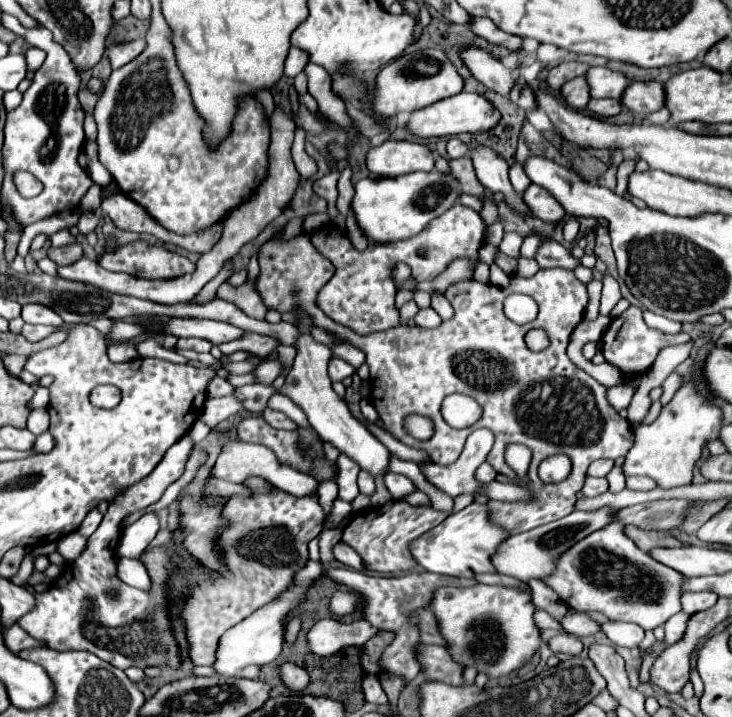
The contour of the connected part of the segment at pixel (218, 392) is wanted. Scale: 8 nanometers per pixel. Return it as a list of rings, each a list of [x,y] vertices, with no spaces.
[[[212,377],[212,381],[208,383],[208,391],[206,391],[206,397],[208,399],[212,399],[212,397],[224,397],[224,395],[232,395],[232,391],[234,391],[234,387],[226,381],[226,379],[222,379],[222,377]]]

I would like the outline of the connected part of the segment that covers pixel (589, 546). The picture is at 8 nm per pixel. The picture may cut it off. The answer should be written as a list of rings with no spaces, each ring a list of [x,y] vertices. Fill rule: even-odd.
[[[610,523],[600,531],[578,541],[556,563],[552,577],[544,577],[560,597],[580,613],[600,611],[610,621],[632,621],[644,631],[664,625],[668,617],[680,611],[682,575],[638,549],[624,533],[620,523]],[[574,565],[606,565],[606,567],[574,567]]]

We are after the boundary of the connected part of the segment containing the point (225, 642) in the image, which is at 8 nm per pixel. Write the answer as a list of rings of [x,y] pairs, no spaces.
[[[290,595],[268,607],[262,607],[260,611],[252,613],[250,617],[246,617],[244,621],[228,629],[218,641],[216,659],[212,663],[212,669],[216,671],[216,675],[236,677],[248,665],[262,667],[262,665],[272,663],[280,655],[282,645],[284,645],[284,621],[288,613],[290,613]]]

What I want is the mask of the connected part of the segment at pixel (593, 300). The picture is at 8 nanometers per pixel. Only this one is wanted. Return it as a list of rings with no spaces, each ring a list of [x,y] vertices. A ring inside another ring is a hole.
[[[592,281],[592,283],[588,285],[586,319],[596,319],[596,315],[599,315],[600,289],[602,289],[602,283],[600,283],[600,281]]]

